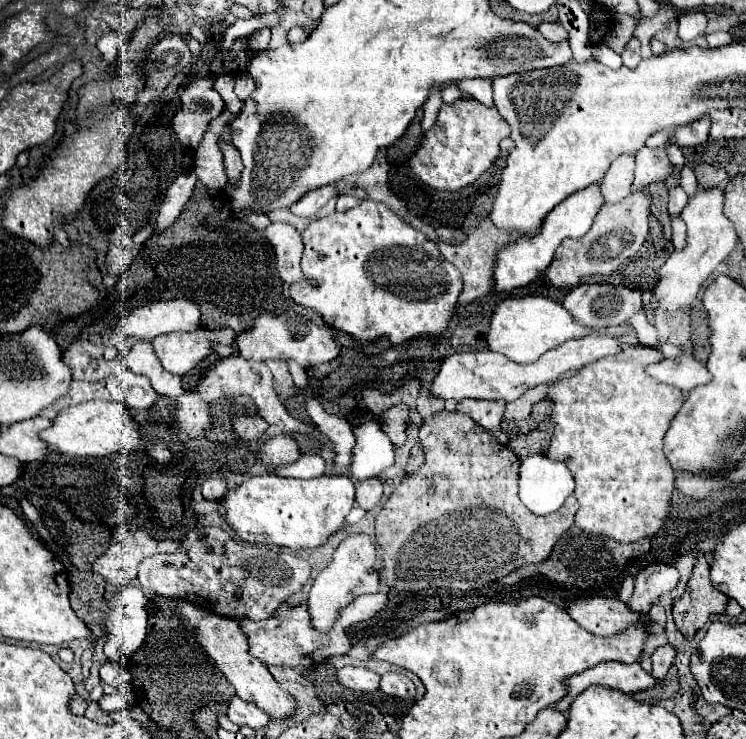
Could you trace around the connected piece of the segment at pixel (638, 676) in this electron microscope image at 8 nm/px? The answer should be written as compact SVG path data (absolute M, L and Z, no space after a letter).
M604 662L600 666L588 668L582 674L574 674L564 680L566 696L556 702L556 710L568 712L574 698L584 692L588 686L604 686L612 690L620 690L624 694L634 694L638 690L648 690L656 684L652 674L642 670L638 662L622 664L622 662Z

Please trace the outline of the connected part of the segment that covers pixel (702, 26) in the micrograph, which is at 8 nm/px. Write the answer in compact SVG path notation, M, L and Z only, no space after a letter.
M688 12L678 18L678 34L684 40L694 40L704 34L708 20L704 12Z

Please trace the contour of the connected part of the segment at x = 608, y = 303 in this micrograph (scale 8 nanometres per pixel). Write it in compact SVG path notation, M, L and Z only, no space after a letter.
M606 282L604 284L580 284L568 292L562 304L578 322L584 322L584 326L594 326L594 328L616 326L616 324L628 322L632 314L642 308L642 292L630 290L624 286L612 286Z

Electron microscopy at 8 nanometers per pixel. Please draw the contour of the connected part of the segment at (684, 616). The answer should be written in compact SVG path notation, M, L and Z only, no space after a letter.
M704 554L698 556L692 578L688 582L686 594L674 602L674 622L676 628L692 638L712 614L724 614L728 606L728 596L720 594L710 582L710 564Z

